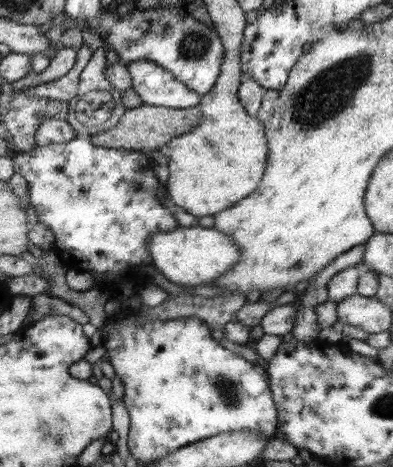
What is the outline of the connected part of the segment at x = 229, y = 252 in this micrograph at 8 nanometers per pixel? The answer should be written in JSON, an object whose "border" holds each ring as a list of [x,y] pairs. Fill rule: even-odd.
{"border":[[[199,224],[175,228],[170,232],[157,232],[149,240],[148,247],[153,257],[152,266],[171,282],[186,286],[212,284],[213,280],[232,271],[241,258],[240,245],[232,236]]]}

